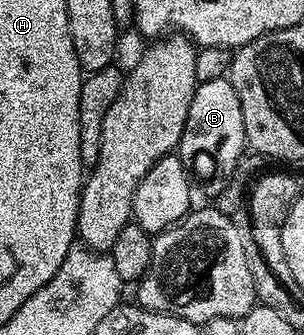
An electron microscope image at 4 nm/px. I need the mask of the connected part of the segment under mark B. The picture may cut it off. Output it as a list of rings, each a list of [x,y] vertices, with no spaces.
[[[230,78],[199,83],[177,148],[179,160],[194,174],[196,171],[199,175],[211,175],[216,171],[219,175],[230,177],[247,150],[245,117],[241,117],[241,101],[237,101],[237,89],[233,89]]]

